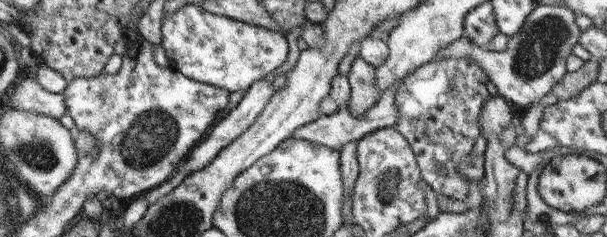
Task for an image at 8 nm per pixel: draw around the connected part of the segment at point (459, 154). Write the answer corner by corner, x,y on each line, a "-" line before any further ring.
465,55
462,58
440,58
424,63
402,78
395,92
397,121
395,128
406,140
415,156
422,182
435,195
450,196
454,201
461,202
468,193
468,186
460,180
456,166
469,152
478,134
480,125
478,117
482,103
492,95
489,78
483,70

